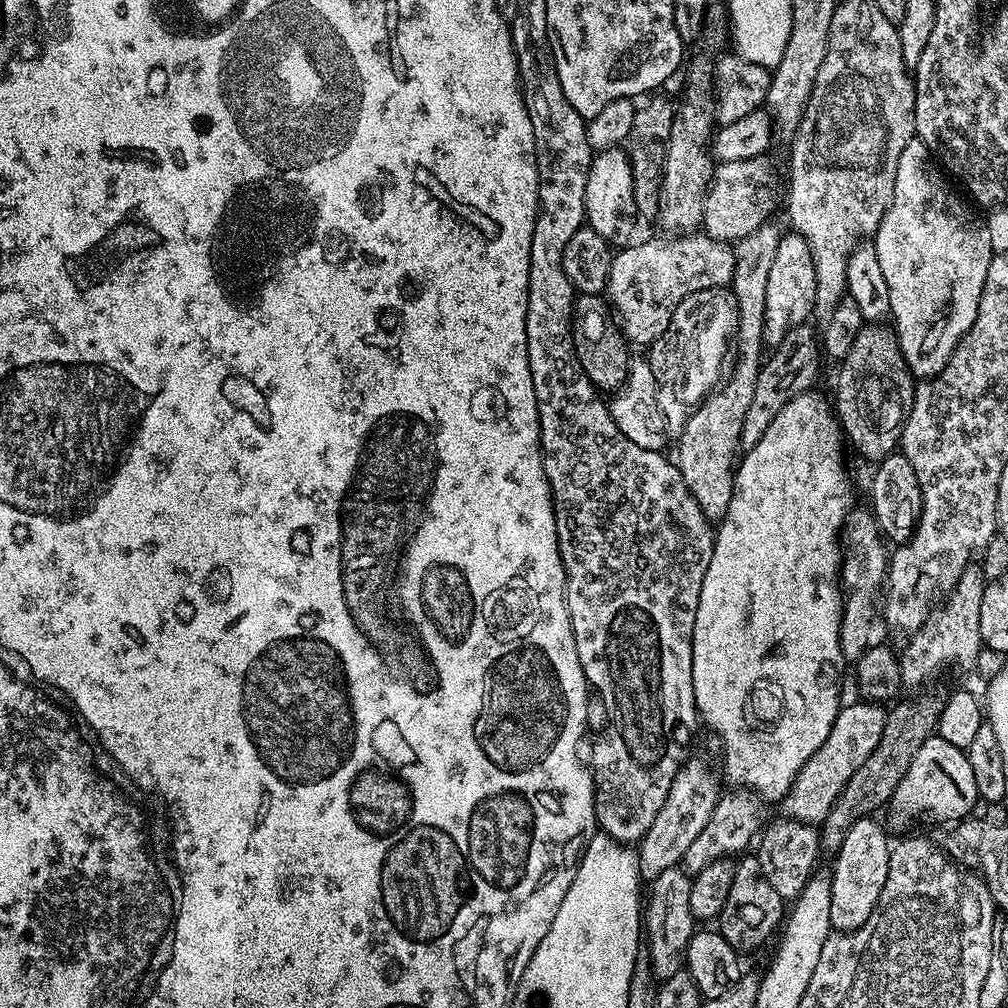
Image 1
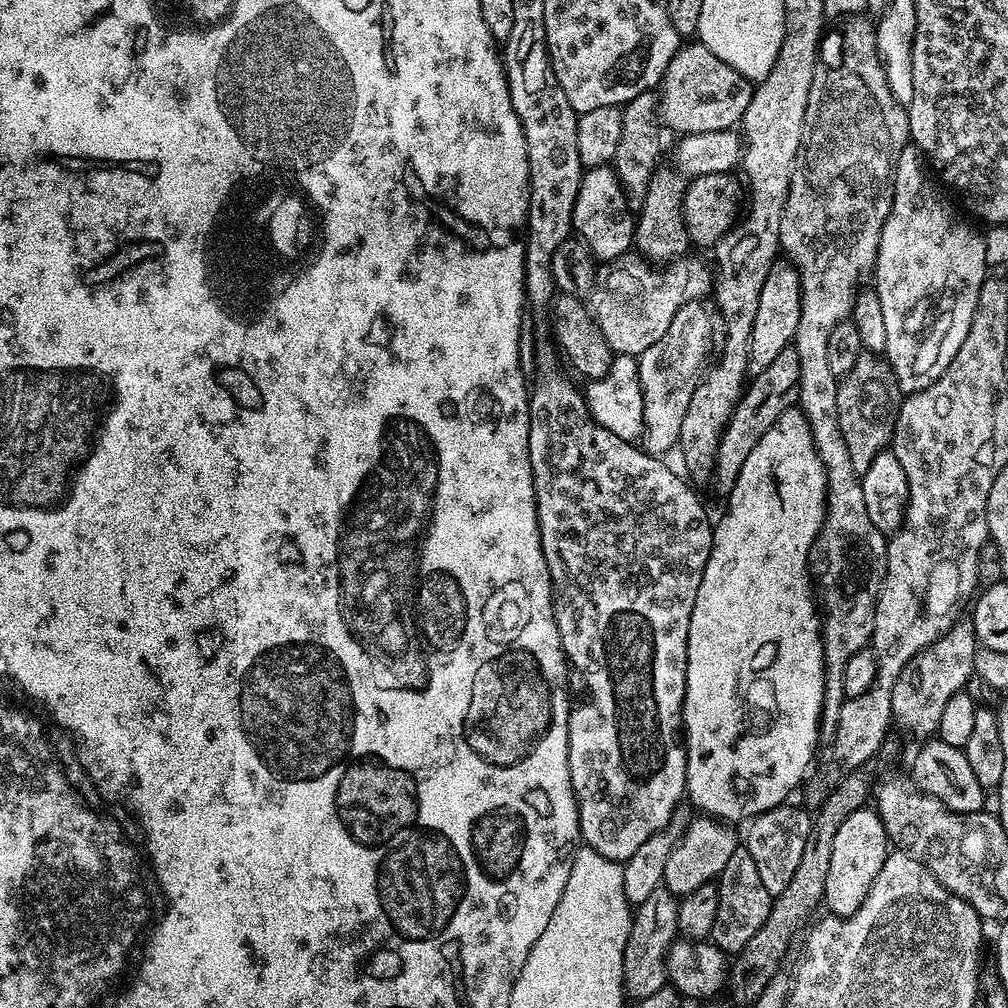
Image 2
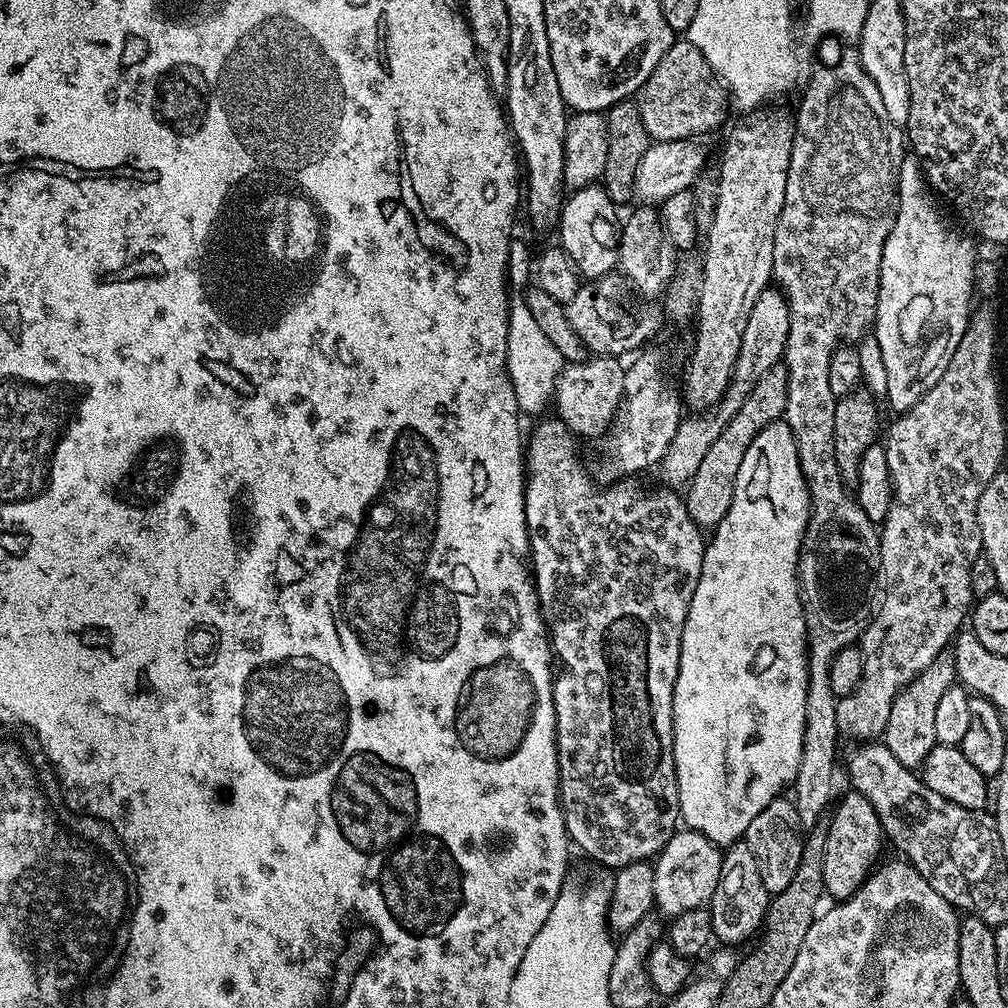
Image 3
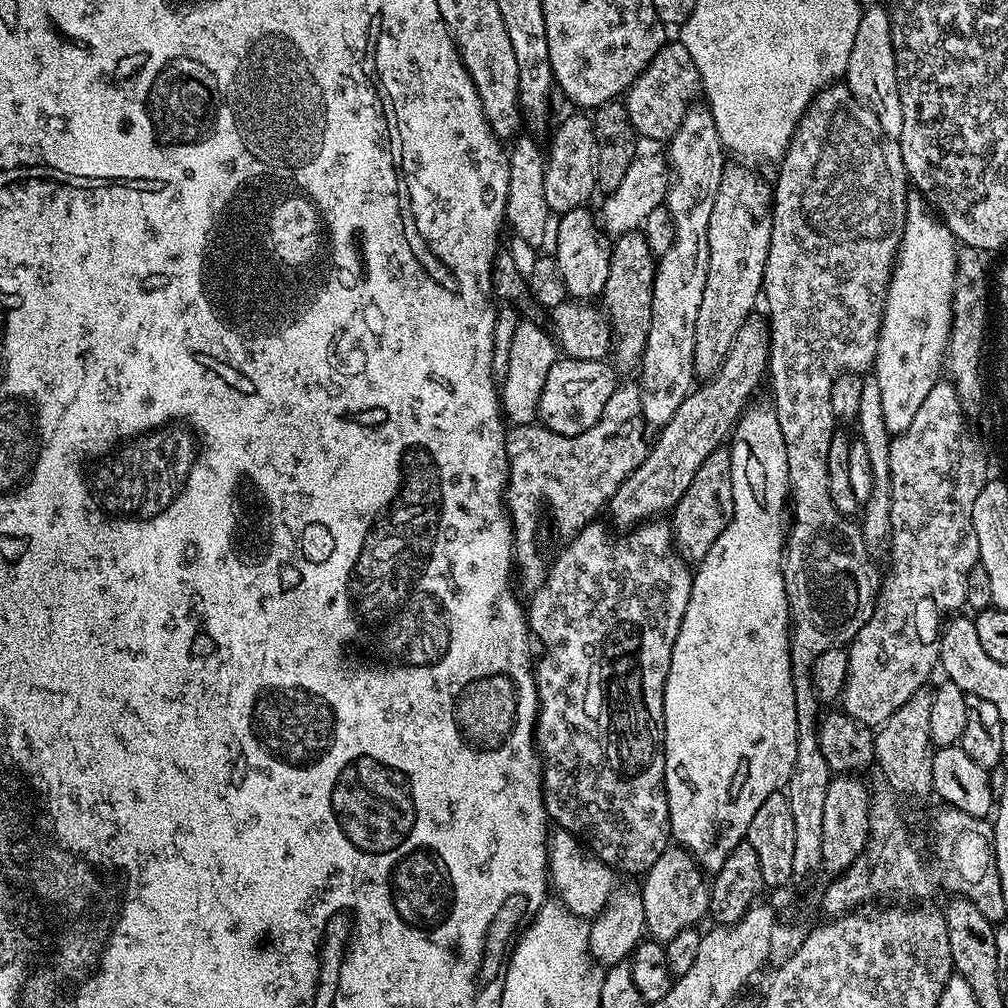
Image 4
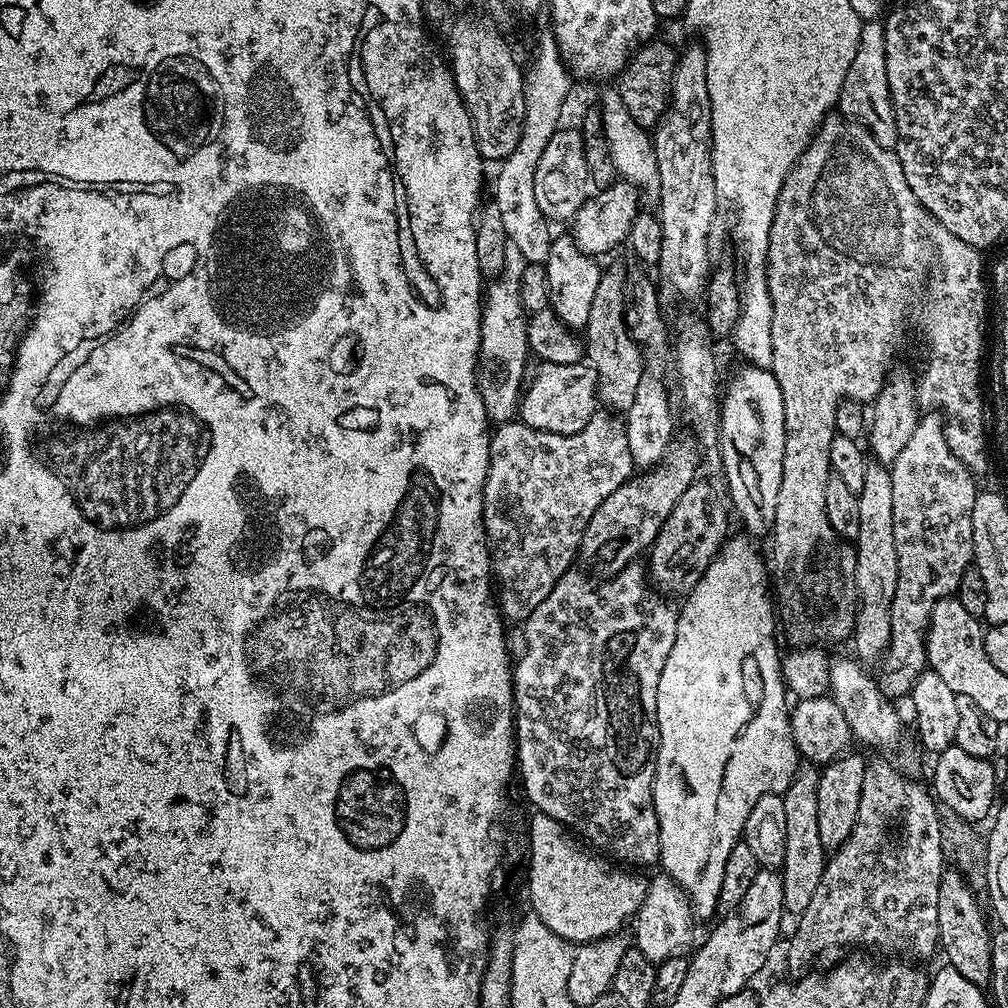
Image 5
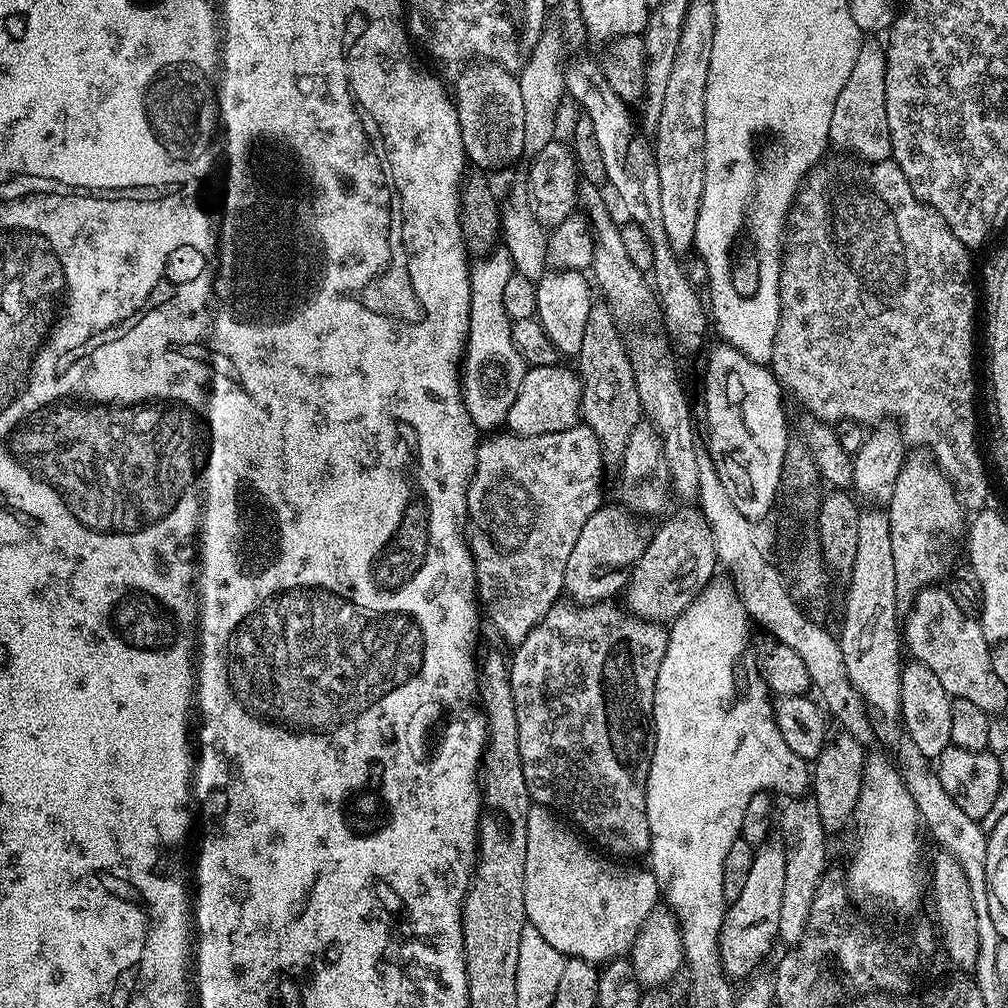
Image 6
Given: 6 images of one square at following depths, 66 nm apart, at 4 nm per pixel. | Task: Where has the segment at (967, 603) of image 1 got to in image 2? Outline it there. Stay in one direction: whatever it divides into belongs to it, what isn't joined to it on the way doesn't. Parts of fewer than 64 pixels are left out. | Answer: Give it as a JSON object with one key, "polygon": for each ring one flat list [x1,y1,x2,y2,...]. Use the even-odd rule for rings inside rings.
{"polygon":[[957,622,944,636,939,636,931,648,920,652,902,670,894,682,890,698,892,723,908,736,917,736,920,742,937,735,942,718,942,710,954,694,969,687,968,679,973,679,976,669,978,641,971,622]]}

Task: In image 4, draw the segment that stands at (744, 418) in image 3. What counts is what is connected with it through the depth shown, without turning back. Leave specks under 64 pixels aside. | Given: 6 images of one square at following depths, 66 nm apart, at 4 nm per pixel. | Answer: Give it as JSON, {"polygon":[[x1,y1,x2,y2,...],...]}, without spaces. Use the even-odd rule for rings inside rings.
{"polygon":[[721,446,702,462,686,493,673,508,671,517,673,520,670,520,670,524,677,549,692,560,704,557,706,551,713,545,714,539,718,538,732,520,733,504,732,455,727,447]]}

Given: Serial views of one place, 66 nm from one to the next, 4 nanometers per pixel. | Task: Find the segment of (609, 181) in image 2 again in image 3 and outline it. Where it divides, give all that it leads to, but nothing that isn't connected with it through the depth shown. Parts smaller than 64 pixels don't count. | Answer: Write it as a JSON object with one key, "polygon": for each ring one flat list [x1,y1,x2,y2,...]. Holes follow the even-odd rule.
{"polygon":[[599,183,577,188,565,199,560,209,559,247,572,259,585,281,600,280,617,267,621,225,616,224,618,205]]}

